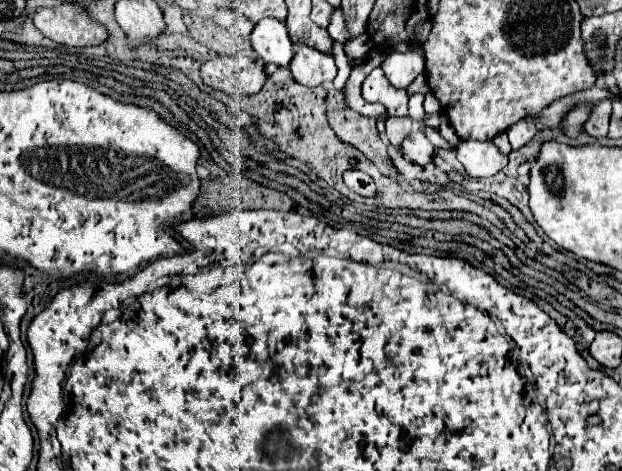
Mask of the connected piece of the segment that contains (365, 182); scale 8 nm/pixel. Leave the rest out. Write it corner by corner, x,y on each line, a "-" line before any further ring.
346,170
344,176
342,176
342,180
344,180
344,184
346,184
352,192
356,192
356,194
360,194
360,196
374,196
374,194
376,194
374,180
360,170

